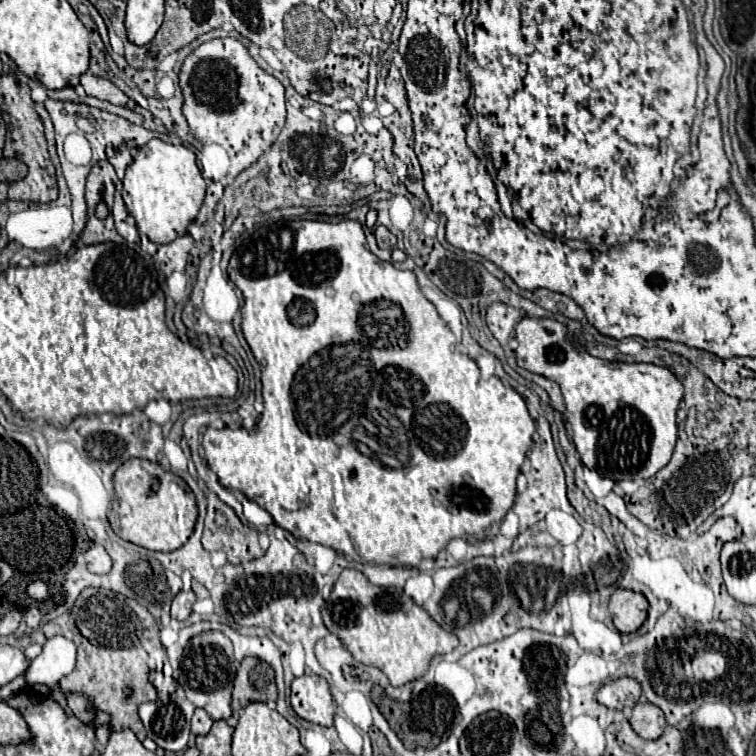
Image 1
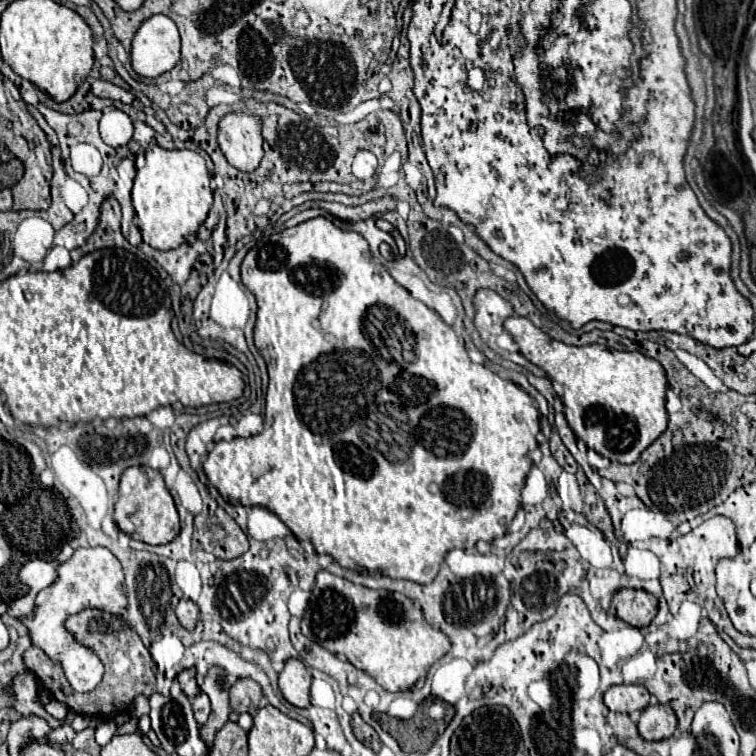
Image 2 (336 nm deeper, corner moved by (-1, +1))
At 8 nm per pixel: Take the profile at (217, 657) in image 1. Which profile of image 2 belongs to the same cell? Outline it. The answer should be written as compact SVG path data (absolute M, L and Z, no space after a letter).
M211 666L199 686L211 700L211 716L201 728L201 738L205 744L211 744L213 734L227 722L229 718L229 682L227 682L227 672L221 666Z

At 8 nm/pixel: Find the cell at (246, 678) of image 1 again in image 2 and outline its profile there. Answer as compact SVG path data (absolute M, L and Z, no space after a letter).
M239 678L231 688L231 708L241 712L249 712L251 716L263 702L261 686L253 678Z

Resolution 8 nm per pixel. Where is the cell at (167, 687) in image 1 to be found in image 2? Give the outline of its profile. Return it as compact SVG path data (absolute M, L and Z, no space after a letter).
M189 668L189 670L179 672L177 682L179 682L181 690L183 690L183 692L185 692L189 698L199 694L199 686L197 686L197 680L195 680L195 668Z

